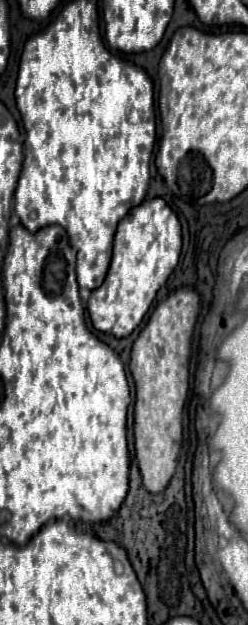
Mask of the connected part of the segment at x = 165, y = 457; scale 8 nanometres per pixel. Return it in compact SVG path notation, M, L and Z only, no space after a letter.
M178 289L160 301L152 311L146 327L140 331L132 347L130 373L136 385L134 407L134 439L136 459L144 487L150 493L166 489L176 469L176 459L182 445L182 409L188 395L188 361L190 341L200 309L200 295L194 289Z

